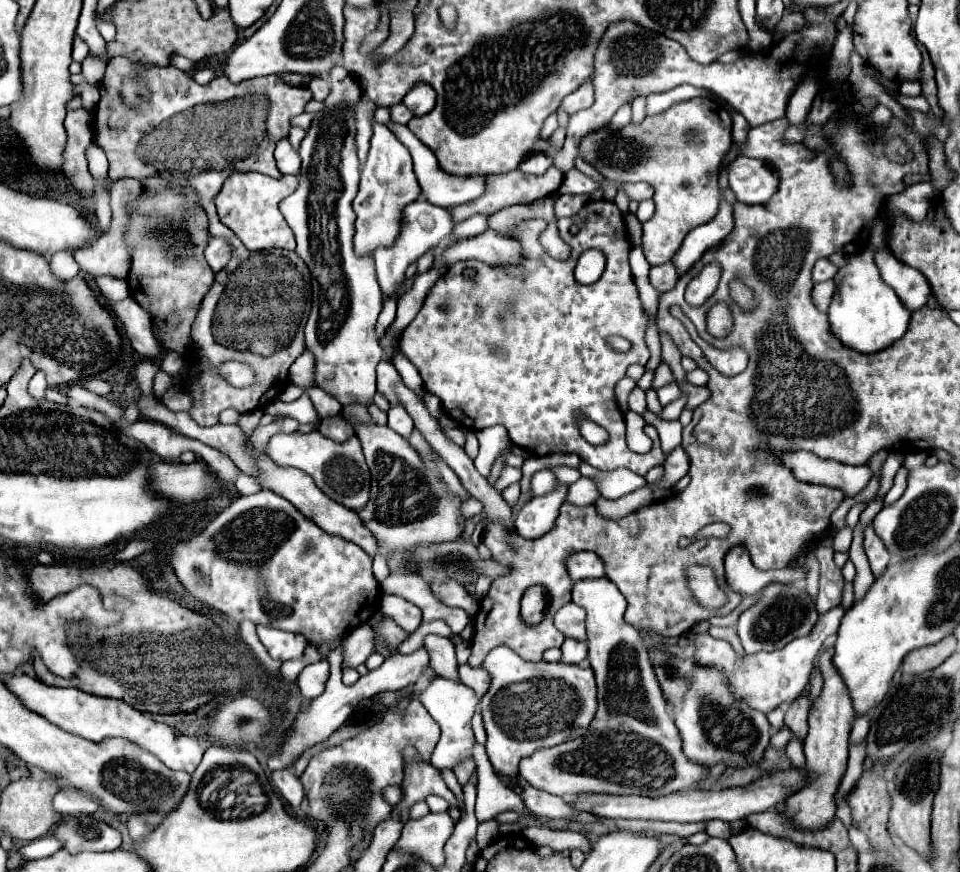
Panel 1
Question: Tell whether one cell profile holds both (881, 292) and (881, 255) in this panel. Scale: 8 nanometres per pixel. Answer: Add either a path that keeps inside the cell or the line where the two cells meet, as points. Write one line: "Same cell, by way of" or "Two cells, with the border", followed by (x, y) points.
Two cells, with the border (874, 259), (881, 277), (887, 282), (887, 285), (890, 285), (895, 290), (899, 299), (912, 312)

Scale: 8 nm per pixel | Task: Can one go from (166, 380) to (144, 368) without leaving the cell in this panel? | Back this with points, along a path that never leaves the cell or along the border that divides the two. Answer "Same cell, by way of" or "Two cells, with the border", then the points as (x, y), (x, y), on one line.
Two cells, with the border (153, 394), (154, 390), (152, 386), (154, 378), (160, 370)

